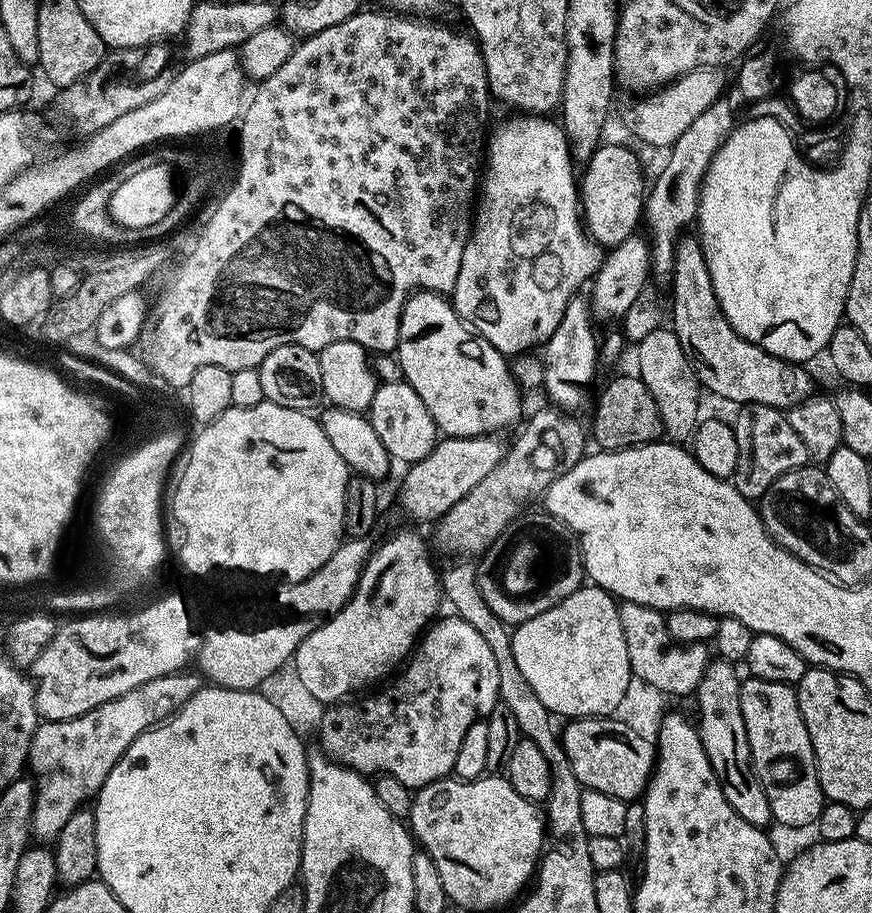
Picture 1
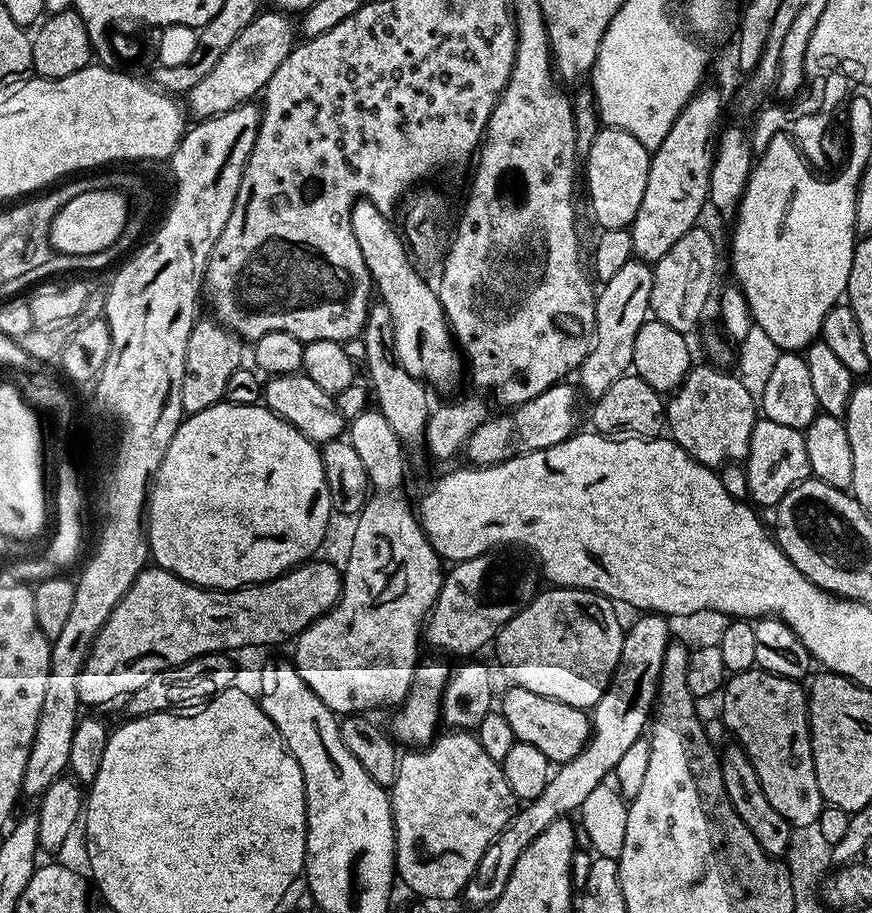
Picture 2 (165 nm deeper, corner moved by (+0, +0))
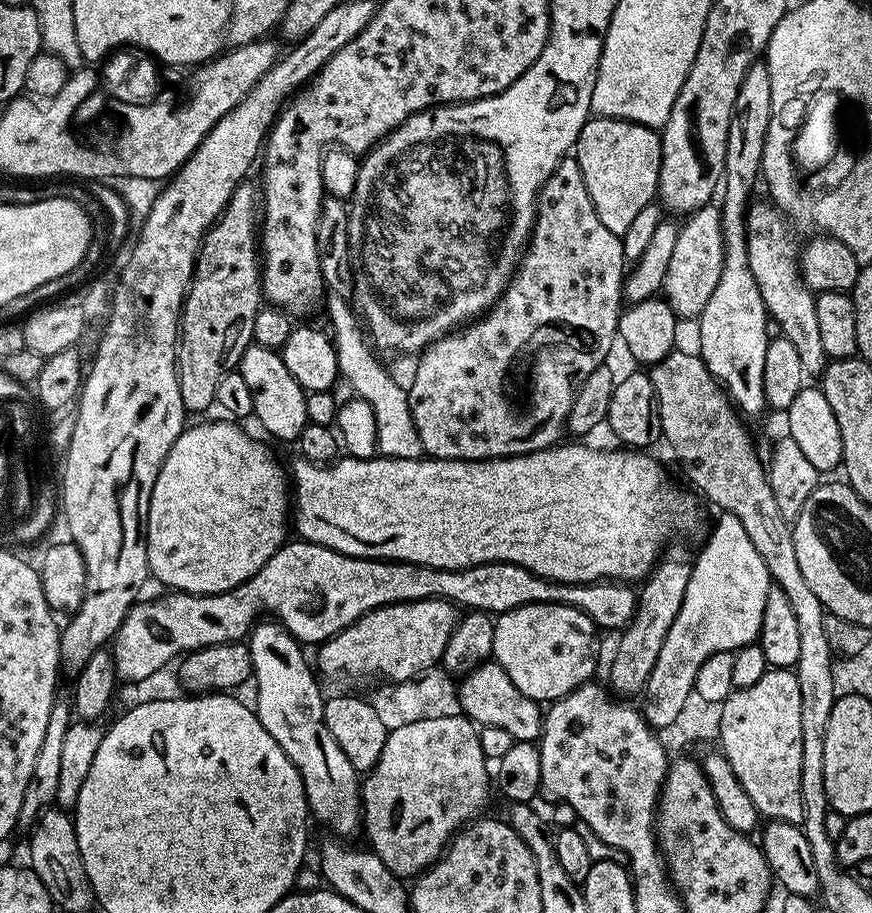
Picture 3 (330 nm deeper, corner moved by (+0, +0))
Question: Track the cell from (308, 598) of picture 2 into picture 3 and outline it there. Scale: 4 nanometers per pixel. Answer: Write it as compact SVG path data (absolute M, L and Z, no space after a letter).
M292 538L273 554L273 556L270 558L270 562L266 562L266 566L262 566L262 570L258 570L258 574L254 574L247 582L244 584L239 584L239 586L234 590L230 590L229 592L219 592L213 596L193 596L190 592L178 592L172 590L167 594L164 594L168 596L160 596L157 598L157 600L141 599L139 602L133 604L132 608L126 614L126 618L122 622L122 626L116 632L114 643L111 645L110 651L112 653L112 659L116 661L116 675L121 681L148 680L152 675L155 674L155 672L162 671L172 659L175 661L177 658L183 657L189 652L196 652L200 648L214 646L215 644L231 644L233 642L243 641L245 637L251 633L257 621L259 621L265 614L267 614L269 617L275 618L295 640L300 641L301 645L309 646L308 644L313 644L313 646L319 646L332 636L336 636L342 630L349 628L349 626L351 626L355 620L362 618L365 616L365 614L367 614L367 612L373 612L375 608L381 608L387 604L401 604L402 602L414 602L415 600L438 599L448 600L451 602L451 604L457 605L464 610L475 610L477 612L487 612L489 614L509 612L515 608L530 606L531 604L565 604L566 606L574 606L578 610L582 610L584 613L586 613L596 624L597 629L604 630L604 628L616 628L615 630L623 630L627 628L628 623L630 623L632 620L632 616L635 615L636 606L638 603L637 593L635 591L631 592L631 590L628 588L631 587L629 587L627 583L617 582L615 580L595 580L592 584L560 584L557 580L547 580L538 574L534 574L530 570L526 570L522 566L518 566L517 564L507 564L506 562L479 564L473 568L431 568L430 566L422 566L421 564L406 564L403 562L397 562L395 560L363 560L361 556L347 556L338 550L330 550L327 546L318 546L317 544L312 544L308 540Z

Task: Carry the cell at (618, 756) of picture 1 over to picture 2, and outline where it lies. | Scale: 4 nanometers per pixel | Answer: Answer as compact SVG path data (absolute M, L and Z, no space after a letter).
M509 687L504 701L499 701L498 711L510 722L510 730L522 744L535 746L546 755L549 763L559 766L580 753L591 736L591 717L585 709L574 708L557 699L534 694L525 688Z

